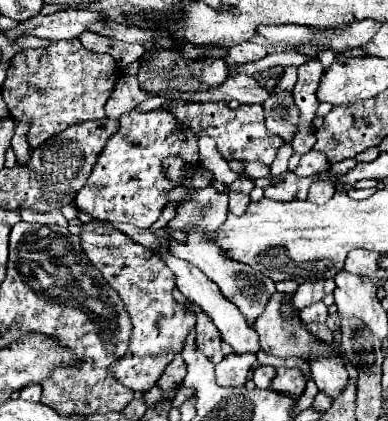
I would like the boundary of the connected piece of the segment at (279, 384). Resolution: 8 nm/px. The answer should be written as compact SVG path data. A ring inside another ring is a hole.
M277 368L277 376L271 382L271 390L289 392L293 400L297 400L305 390L305 378L299 368Z

